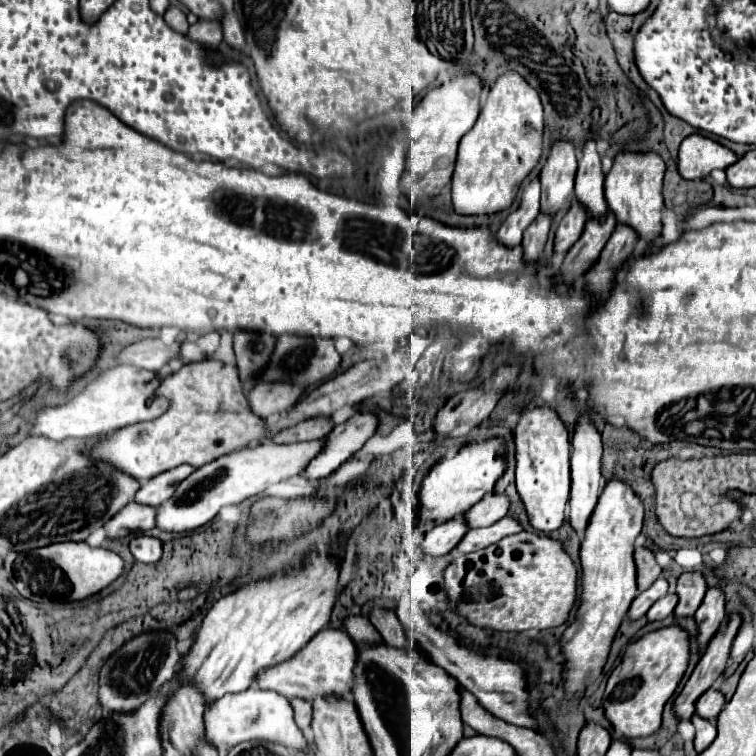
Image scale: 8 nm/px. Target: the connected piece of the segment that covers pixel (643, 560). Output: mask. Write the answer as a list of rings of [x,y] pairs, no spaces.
[[[647,547],[635,549],[635,563],[637,563],[637,589],[645,591],[657,577],[659,577],[659,563],[655,561],[655,555]]]

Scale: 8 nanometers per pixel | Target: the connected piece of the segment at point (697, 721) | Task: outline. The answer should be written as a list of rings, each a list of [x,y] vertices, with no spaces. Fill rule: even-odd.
[[[695,715],[691,721],[693,721],[695,729],[697,729],[695,749],[697,749],[697,753],[701,753],[701,751],[705,751],[705,749],[713,743],[713,739],[717,737],[717,725],[715,725],[713,721],[707,721],[707,719],[699,717],[699,715]]]

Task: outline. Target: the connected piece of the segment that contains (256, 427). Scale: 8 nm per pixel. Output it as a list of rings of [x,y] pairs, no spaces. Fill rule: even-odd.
[[[205,359],[199,363],[187,363],[179,371],[175,371],[173,375],[163,379],[157,395],[169,397],[169,401],[171,401],[171,407],[161,417],[109,433],[109,437],[105,441],[93,445],[91,455],[95,459],[109,461],[117,469],[145,481],[145,479],[151,479],[153,475],[173,469],[175,465],[187,463],[193,467],[201,467],[221,455],[227,455],[227,453],[239,451],[251,443],[257,443],[257,441],[263,443],[269,439],[269,425],[265,419],[261,419],[259,415],[255,415],[251,411],[247,395],[241,389],[241,381],[239,381],[235,365],[229,365],[223,361],[213,361],[213,359]]]

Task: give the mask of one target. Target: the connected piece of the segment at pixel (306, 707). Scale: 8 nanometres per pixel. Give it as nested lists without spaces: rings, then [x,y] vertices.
[[[291,699],[291,707],[295,713],[295,723],[301,731],[307,731],[311,725],[311,703],[305,699]]]

